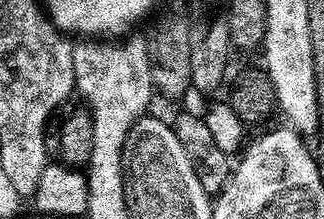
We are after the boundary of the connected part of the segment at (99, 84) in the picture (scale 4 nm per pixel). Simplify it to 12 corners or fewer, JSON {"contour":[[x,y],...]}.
{"contour":[[146,36],[73,43],[90,117],[140,119],[155,99]]}

